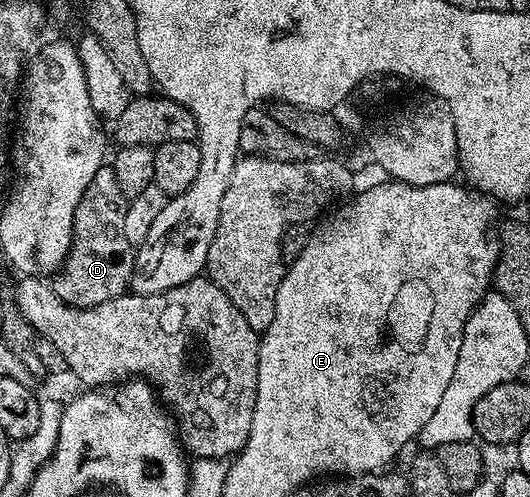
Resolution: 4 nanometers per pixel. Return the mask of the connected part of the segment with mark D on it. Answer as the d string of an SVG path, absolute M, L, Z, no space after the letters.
M103 166L96 170L92 182L82 192L80 206L76 206L74 215L74 233L70 243L70 253L62 263L52 287L58 297L70 304L73 308L91 308L100 306L100 302L108 302L117 296L127 295L130 278L134 274L134 257L132 245L124 234L124 214L128 207L128 201L124 193L120 190L120 182L116 182L116 174L113 167Z

